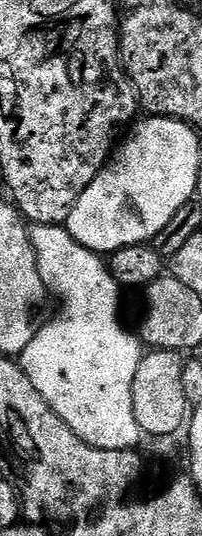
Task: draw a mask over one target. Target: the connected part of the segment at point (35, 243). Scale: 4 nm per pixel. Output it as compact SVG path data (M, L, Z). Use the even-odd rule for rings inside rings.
M31 225L30 243L36 252L40 276L47 291L58 297L62 307L58 315L42 327L42 331L24 348L20 355L22 371L32 380L32 388L48 405L88 444L105 450L132 450L144 438L136 424L136 412L132 408L132 380L136 380L136 368L144 353L144 343L133 329L126 330L118 313L122 310L120 287L110 271L107 259L103 255L84 248L67 231L65 226Z

